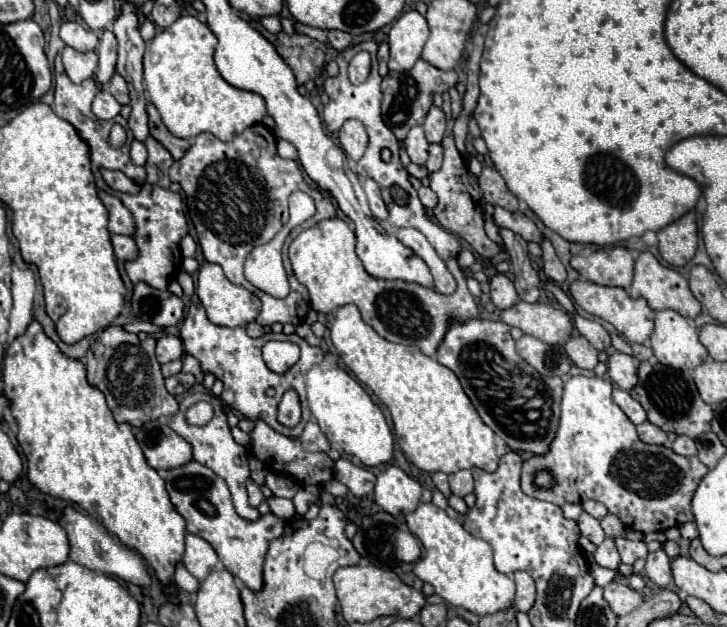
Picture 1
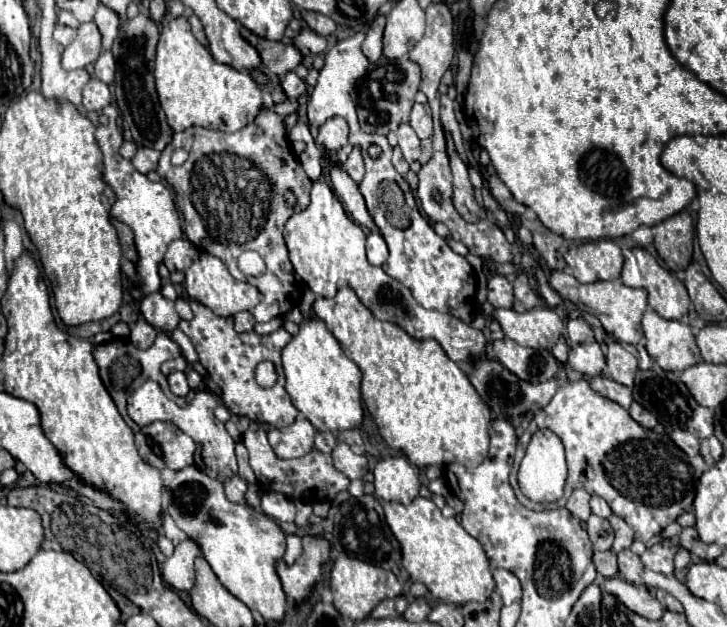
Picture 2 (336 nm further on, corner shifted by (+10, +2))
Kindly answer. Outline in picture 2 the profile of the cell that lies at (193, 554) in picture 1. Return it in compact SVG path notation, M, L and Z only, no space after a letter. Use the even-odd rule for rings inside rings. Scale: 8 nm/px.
M191 539L175 545L175 553L163 563L163 579L175 591L191 591L195 581L193 561L199 555L199 545Z

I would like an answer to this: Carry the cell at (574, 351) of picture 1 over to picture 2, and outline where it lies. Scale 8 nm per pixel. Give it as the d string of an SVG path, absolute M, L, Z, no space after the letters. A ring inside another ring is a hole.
M599 343L571 345L569 357L567 357L567 367L583 373L585 377L601 375L605 371L605 355L603 355Z

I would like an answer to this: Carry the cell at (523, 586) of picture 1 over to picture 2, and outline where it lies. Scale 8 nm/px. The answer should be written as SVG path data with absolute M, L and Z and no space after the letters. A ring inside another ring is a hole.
M495 569L493 579L495 579L495 585L497 585L497 593L501 595L505 605L521 601L521 583L511 571Z

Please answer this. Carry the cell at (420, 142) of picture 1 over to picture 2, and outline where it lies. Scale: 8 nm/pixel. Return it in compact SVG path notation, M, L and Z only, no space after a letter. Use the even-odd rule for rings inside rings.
M399 125L397 129L397 137L399 137L399 147L403 151L403 157L407 163L413 163L419 159L421 155L421 145L419 145L419 137L415 135L415 131L411 129L411 125Z

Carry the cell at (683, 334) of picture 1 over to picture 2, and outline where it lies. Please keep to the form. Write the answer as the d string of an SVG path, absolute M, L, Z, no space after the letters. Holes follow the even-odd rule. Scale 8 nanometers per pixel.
M653 309L645 311L641 325L647 341L647 353L661 369L681 373L687 367L703 361L690 325L663 319Z

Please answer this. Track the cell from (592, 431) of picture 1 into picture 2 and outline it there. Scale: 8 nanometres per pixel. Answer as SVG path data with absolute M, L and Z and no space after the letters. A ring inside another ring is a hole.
M585 379L559 387L551 403L535 413L527 433L519 441L521 451L537 429L553 431L565 445L569 457L567 495L571 489L583 487L591 495L603 497L611 511L635 531L635 539L647 543L681 513L693 509L699 477L707 469L703 457L689 457L671 437L643 429L631 419L627 409L597 395Z

